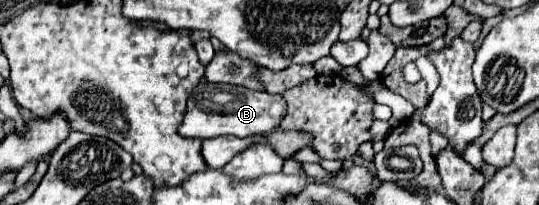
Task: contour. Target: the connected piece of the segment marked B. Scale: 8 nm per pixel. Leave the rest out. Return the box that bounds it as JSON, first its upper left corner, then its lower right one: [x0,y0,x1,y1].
[177,83,285,139]

